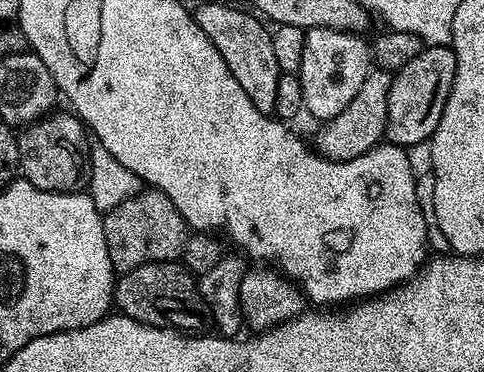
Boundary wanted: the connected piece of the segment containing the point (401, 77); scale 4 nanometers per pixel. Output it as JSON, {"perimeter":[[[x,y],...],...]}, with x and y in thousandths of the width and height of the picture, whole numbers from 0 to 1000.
{"perimeter":[[[886,121],[839,180],[816,188],[798,288],[793,366],[800,387],[853,395],[890,382],[897,352],[913,320],[921,266],[938,223],[942,151],[932,126]]]}

